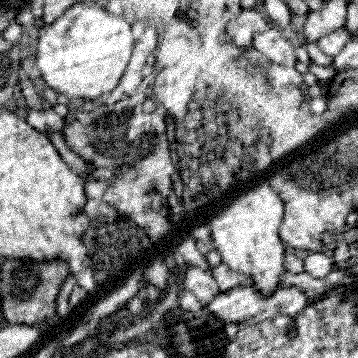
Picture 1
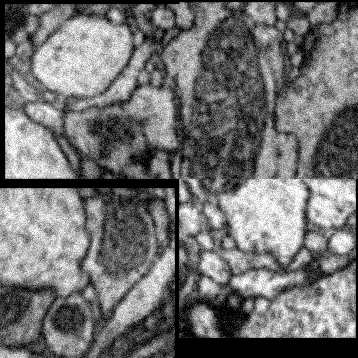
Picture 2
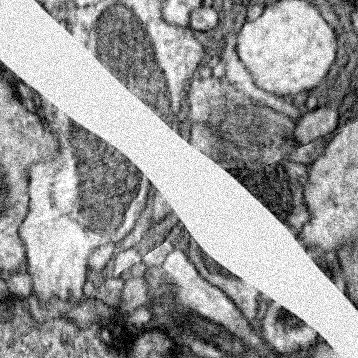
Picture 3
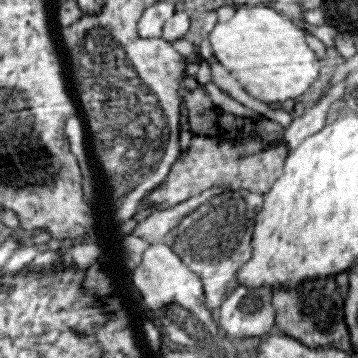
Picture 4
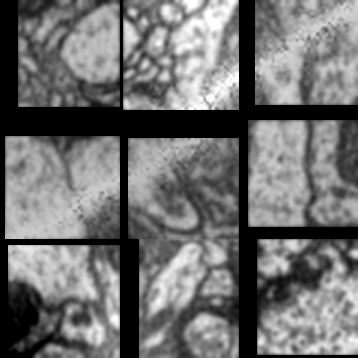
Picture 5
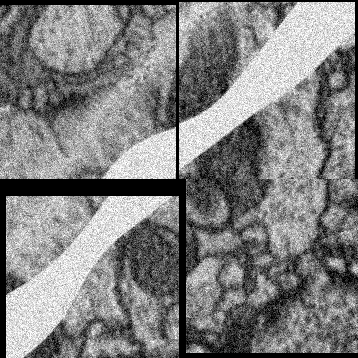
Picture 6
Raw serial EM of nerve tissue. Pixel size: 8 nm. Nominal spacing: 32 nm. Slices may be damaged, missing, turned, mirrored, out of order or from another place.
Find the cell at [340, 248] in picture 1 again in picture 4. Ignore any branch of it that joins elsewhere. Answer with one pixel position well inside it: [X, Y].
[22, 258]

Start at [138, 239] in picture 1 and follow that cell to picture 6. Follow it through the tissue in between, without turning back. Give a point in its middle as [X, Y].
[156, 266]

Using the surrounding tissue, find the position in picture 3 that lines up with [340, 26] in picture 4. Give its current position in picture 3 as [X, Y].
[355, 1]

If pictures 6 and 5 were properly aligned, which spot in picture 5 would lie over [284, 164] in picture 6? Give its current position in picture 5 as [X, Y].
[271, 142]

